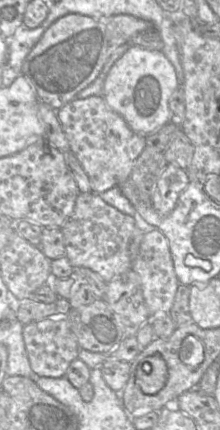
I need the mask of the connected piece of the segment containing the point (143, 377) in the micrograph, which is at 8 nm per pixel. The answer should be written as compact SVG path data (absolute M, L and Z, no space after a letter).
M160 354L144 358L136 368L135 381L144 394L157 394L167 380L167 365Z

